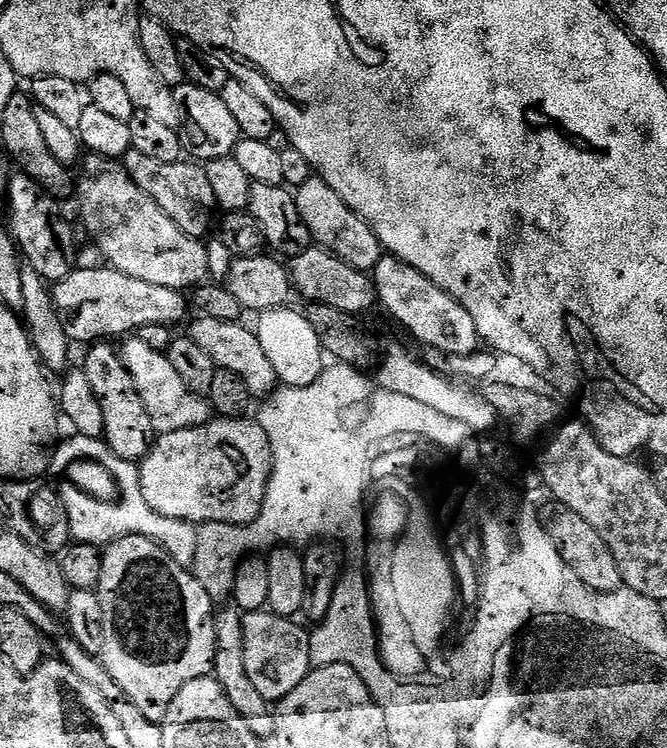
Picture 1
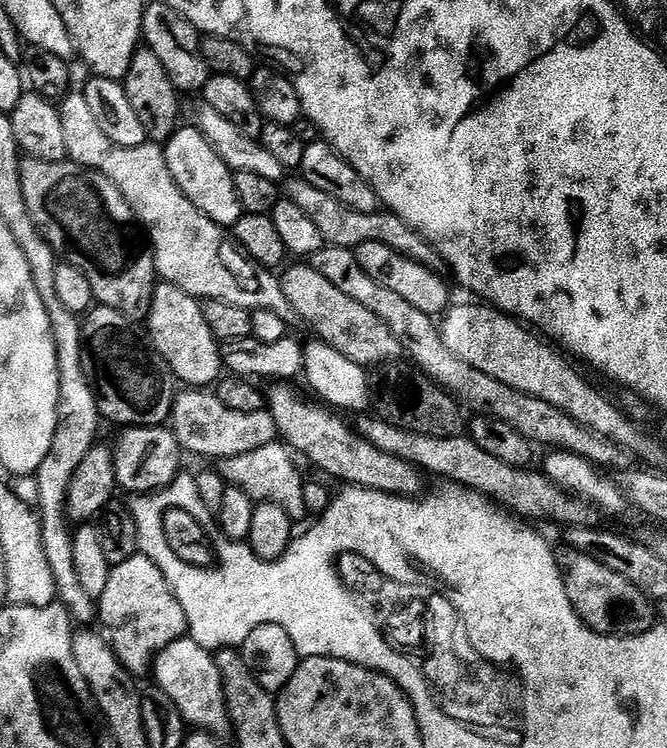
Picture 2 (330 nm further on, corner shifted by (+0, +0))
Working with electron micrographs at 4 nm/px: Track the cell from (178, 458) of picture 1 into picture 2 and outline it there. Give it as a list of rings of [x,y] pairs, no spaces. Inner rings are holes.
[[[273,442],[241,456],[227,457],[221,463],[224,465],[219,466],[218,472],[231,487],[245,492],[252,501],[282,506],[282,510],[286,510],[290,519],[300,522],[300,519],[305,519],[306,516],[302,502],[305,481],[300,480],[300,472],[292,459],[294,459],[293,453],[283,443]]]

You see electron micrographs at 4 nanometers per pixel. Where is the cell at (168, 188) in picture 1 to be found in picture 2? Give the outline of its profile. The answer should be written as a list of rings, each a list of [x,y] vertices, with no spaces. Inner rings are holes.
[[[191,126],[177,127],[168,143],[163,145],[163,149],[165,164],[178,190],[219,228],[231,229],[242,214],[232,182],[234,173],[226,166],[226,162],[222,162],[220,155],[206,142],[202,133]]]

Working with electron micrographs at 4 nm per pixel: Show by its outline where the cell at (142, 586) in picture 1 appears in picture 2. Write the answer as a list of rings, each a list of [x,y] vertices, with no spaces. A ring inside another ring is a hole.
[[[139,554],[113,567],[98,601],[98,620],[99,616],[120,664],[136,678],[147,672],[149,675],[160,652],[174,641],[185,639],[188,630],[182,602],[172,593],[162,570],[150,558]]]

